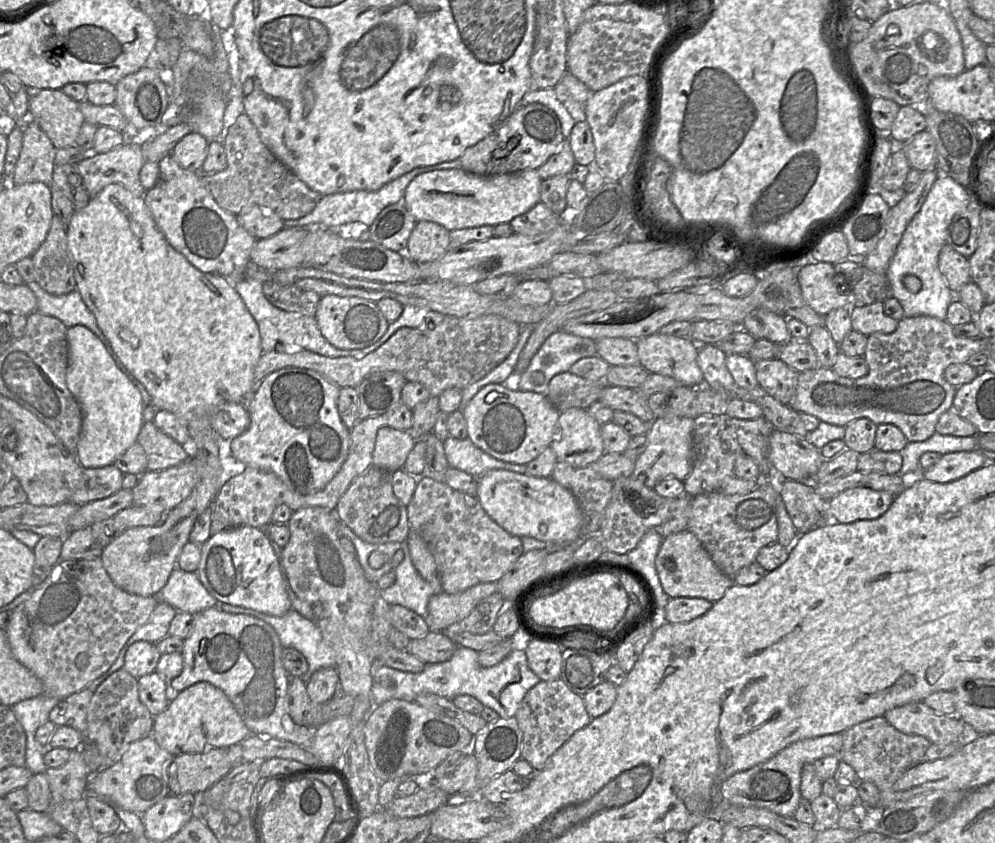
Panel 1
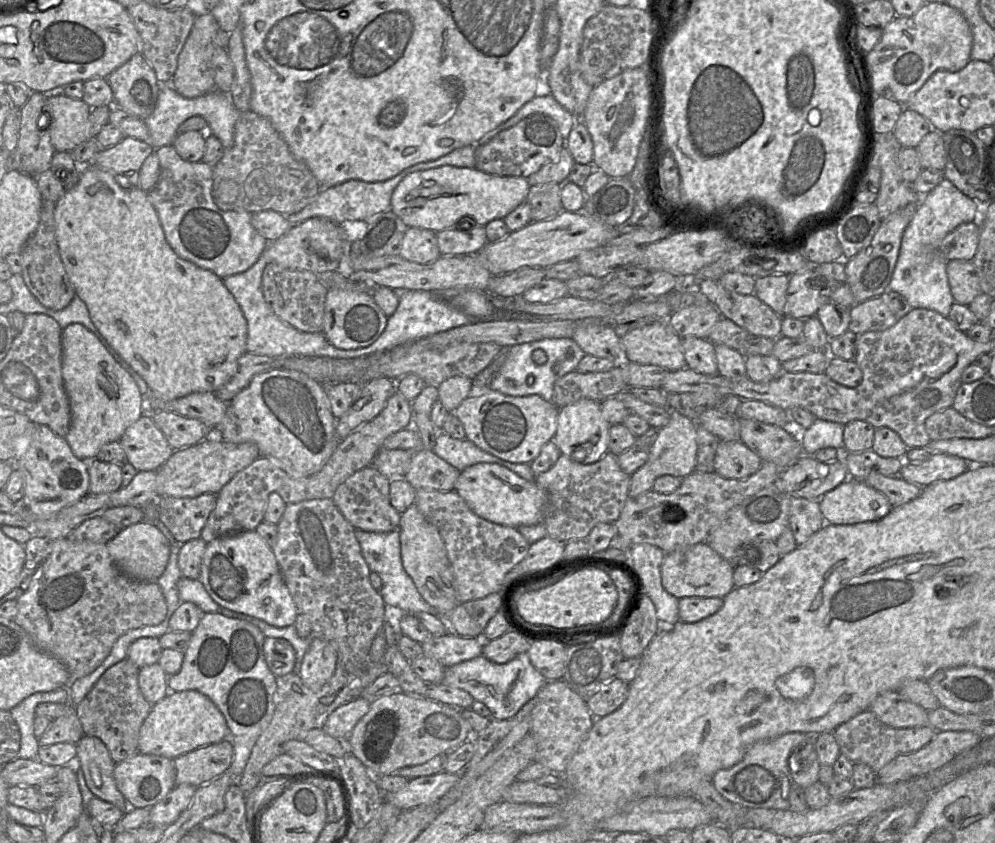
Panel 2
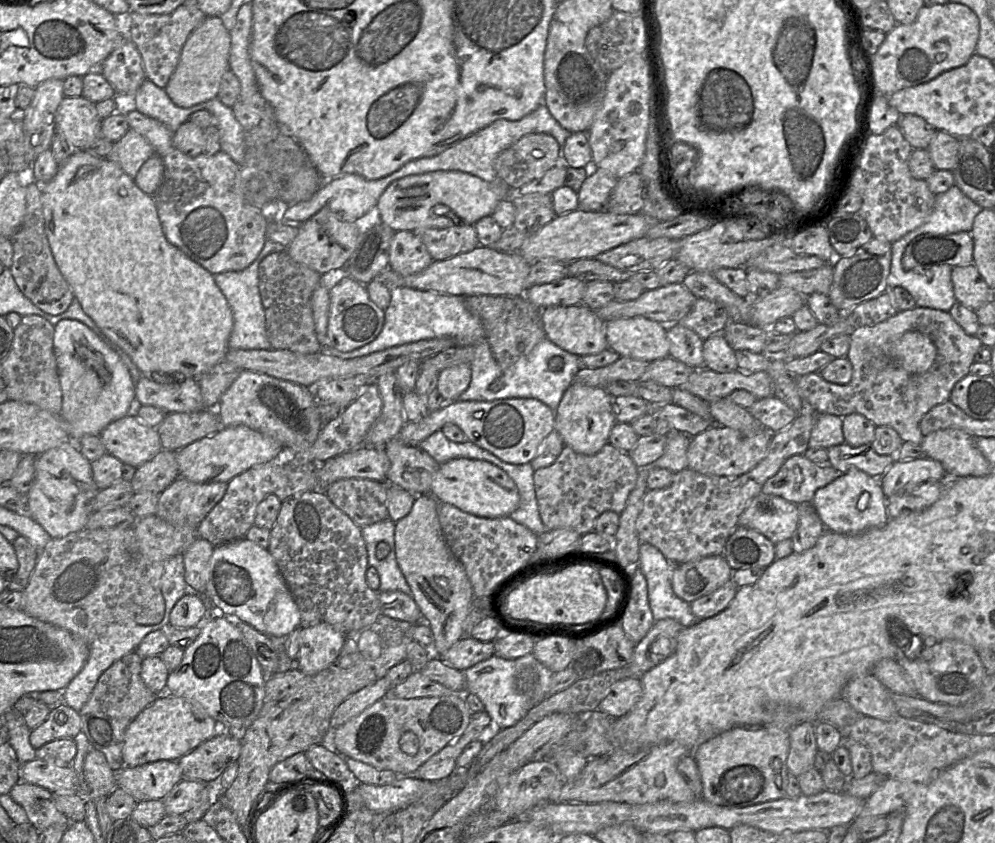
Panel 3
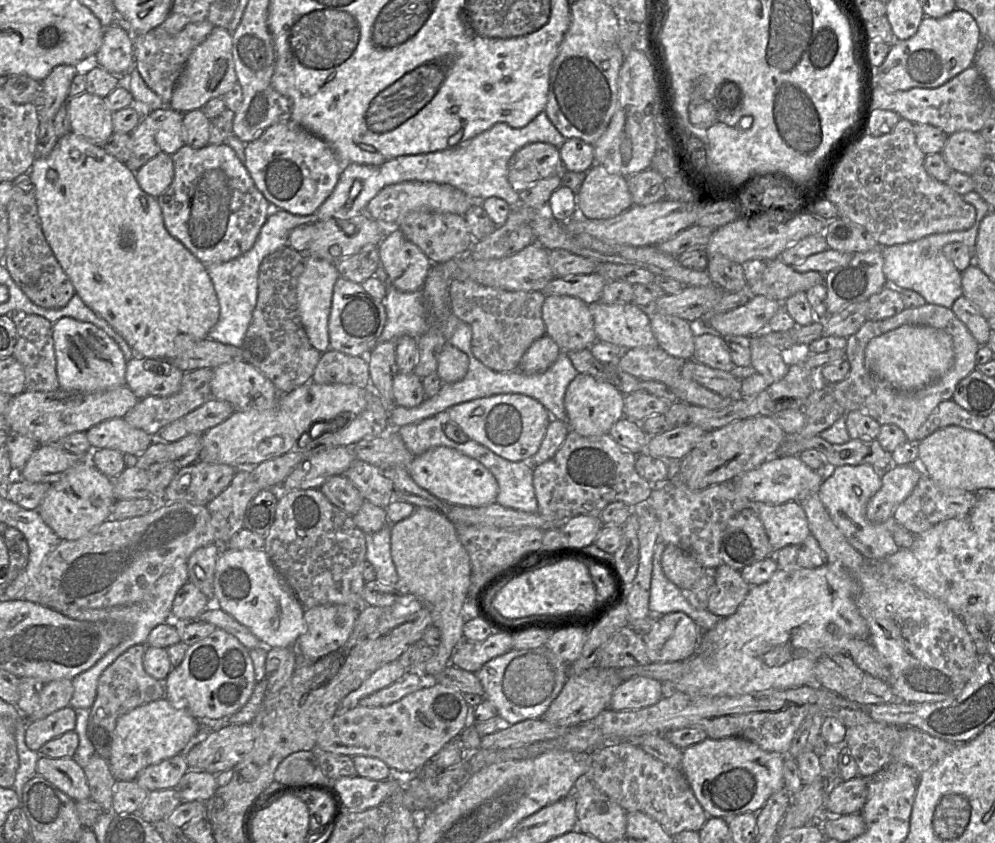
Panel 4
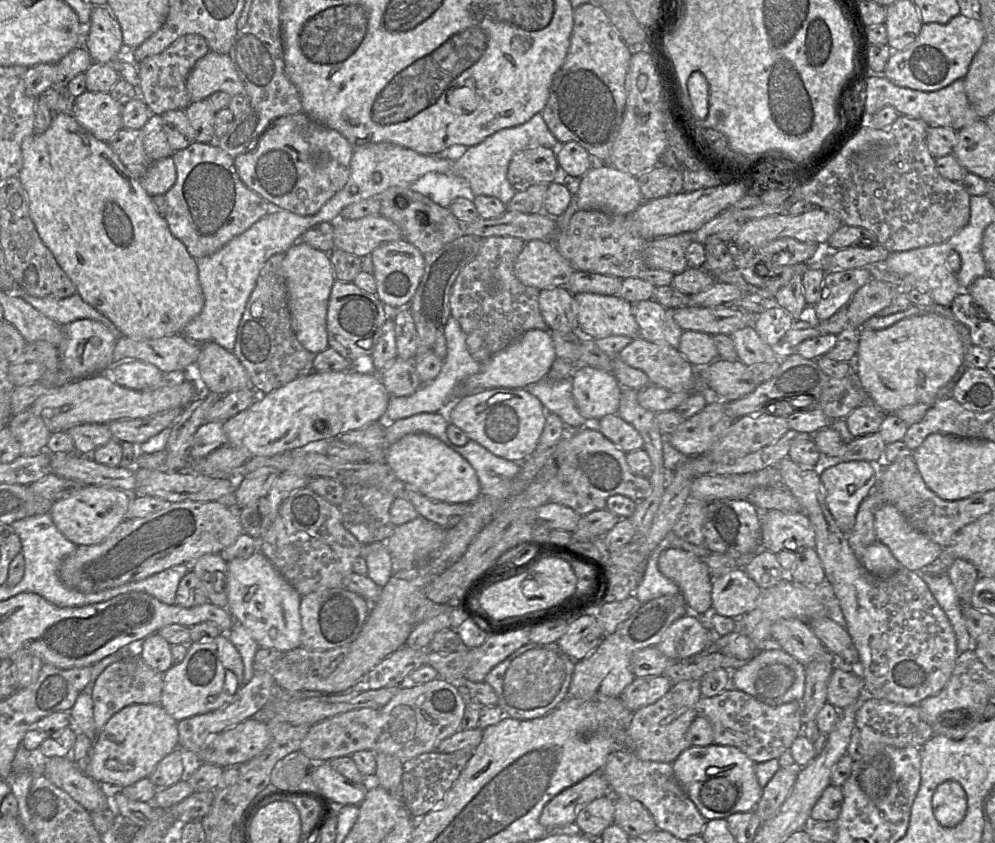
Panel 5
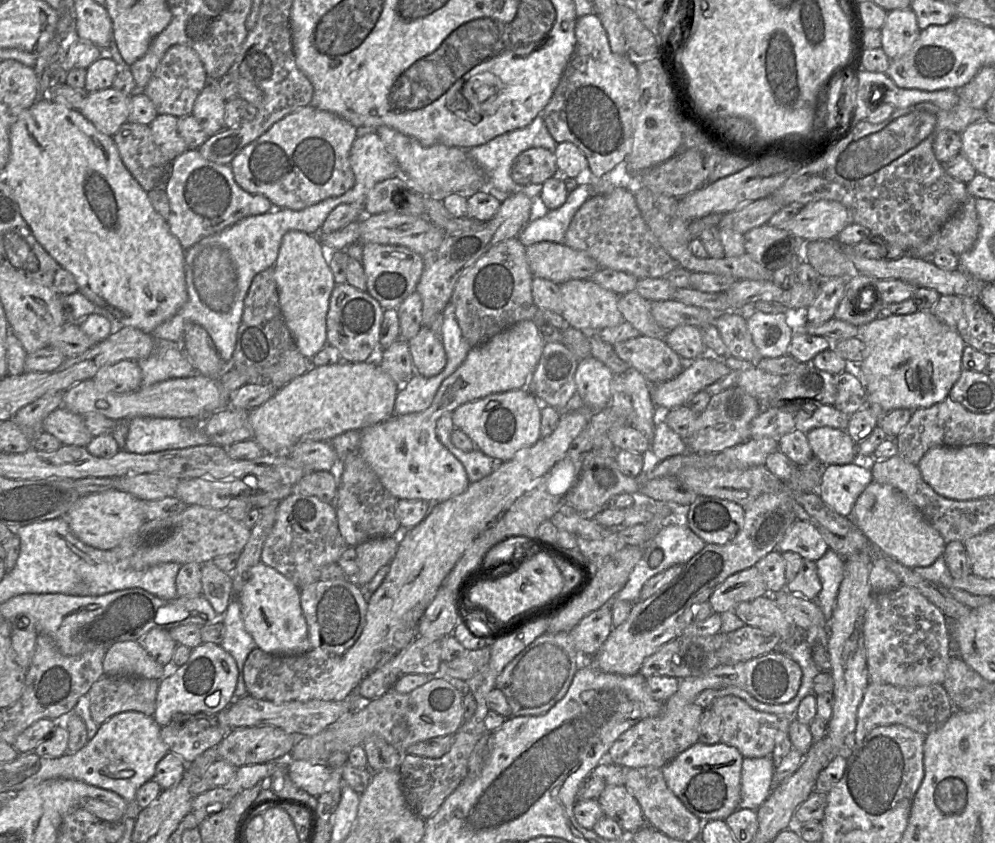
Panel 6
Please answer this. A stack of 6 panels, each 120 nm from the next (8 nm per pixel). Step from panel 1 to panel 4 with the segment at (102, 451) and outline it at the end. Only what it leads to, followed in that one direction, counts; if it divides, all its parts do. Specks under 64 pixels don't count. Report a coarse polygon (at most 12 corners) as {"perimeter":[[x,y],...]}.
{"perimeter":[[90,322],[53,325],[59,388],[125,385],[126,359]]}

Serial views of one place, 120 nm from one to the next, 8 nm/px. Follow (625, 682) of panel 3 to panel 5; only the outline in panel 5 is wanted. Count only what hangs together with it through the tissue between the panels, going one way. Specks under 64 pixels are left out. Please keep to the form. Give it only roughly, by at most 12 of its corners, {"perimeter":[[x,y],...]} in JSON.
{"perimeter":[[664,675],[635,677],[619,698],[630,711],[655,703],[672,687]]}

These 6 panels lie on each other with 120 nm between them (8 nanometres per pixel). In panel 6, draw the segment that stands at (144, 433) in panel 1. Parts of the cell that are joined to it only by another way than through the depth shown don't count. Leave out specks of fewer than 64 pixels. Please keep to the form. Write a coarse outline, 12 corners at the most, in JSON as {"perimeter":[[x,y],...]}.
{"perimeter":[[59,407],[43,432],[62,445],[85,447],[93,436],[83,416]]}

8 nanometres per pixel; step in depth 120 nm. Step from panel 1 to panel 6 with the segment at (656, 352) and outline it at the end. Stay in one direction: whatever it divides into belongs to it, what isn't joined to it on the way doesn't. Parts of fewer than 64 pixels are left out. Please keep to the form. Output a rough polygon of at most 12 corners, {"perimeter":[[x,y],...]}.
{"perimeter":[[590,279],[560,285],[562,317],[584,333],[621,324],[618,297]]}

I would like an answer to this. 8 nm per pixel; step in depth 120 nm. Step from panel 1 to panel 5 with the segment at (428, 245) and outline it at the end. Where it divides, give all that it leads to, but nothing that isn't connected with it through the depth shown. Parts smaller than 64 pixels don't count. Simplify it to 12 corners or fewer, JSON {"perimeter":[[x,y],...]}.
{"perimeter":[[404,238],[371,252],[376,297],[408,307],[425,271]]}

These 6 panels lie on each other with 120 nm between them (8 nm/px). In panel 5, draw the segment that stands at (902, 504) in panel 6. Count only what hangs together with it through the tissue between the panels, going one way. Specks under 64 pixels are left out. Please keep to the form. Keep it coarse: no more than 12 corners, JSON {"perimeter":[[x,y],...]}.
{"perimeter":[[891,504],[875,513],[876,540],[920,572],[943,547]]}

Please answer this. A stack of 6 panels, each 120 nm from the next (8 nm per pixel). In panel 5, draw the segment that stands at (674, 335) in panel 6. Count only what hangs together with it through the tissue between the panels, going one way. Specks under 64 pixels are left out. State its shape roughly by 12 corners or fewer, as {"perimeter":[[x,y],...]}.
{"perimeter":[[683,331],[677,350],[695,368],[718,358],[712,335]]}

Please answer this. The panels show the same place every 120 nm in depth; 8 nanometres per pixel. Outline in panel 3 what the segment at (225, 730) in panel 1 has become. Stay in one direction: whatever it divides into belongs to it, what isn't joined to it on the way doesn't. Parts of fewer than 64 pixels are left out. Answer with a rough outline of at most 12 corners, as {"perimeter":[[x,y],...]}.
{"perimeter":[[165,688],[128,725],[123,767],[179,761],[219,731]]}

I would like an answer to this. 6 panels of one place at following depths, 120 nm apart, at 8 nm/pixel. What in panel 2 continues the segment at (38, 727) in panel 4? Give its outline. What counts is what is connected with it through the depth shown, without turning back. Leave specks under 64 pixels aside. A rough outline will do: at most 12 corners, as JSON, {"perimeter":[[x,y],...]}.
{"perimeter":[[76,710],[52,720],[40,747],[77,744],[84,731]]}

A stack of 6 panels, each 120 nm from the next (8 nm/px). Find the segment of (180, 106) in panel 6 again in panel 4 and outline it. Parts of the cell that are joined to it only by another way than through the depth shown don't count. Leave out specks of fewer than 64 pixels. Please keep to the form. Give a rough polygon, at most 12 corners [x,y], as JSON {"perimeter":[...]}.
{"perimeter":[[209,21],[169,35],[161,24],[133,34],[134,67],[170,105]]}

